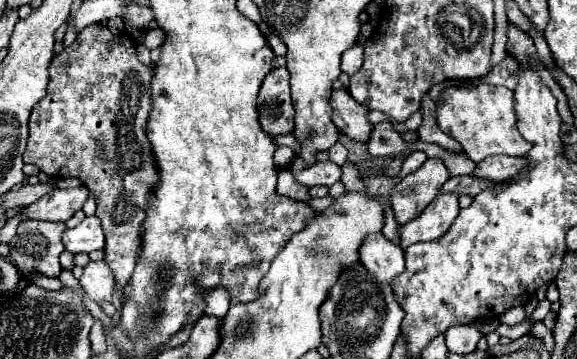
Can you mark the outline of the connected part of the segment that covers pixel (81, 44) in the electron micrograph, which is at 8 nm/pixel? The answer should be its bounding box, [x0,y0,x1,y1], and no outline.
[24,25,156,289]

